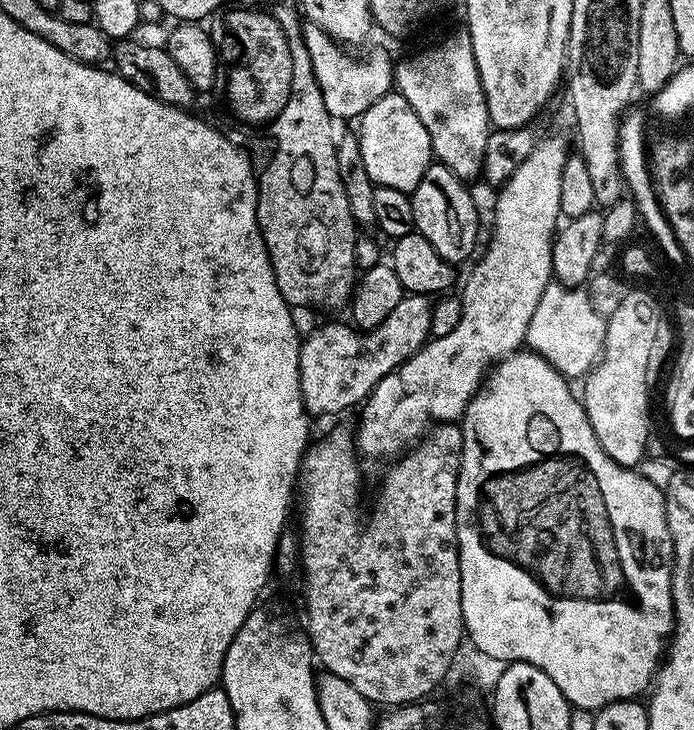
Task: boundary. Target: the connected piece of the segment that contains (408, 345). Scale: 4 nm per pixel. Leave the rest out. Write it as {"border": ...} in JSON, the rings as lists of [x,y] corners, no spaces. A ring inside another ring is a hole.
{"border":[[[405,294],[390,310],[390,318],[374,329],[357,331],[347,323],[324,324],[305,335],[300,346],[300,389],[309,417],[332,416],[363,405],[381,378],[428,343],[432,305],[429,297]]]}

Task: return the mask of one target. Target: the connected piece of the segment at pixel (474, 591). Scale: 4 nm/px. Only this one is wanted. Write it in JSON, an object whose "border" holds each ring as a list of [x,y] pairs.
{"border":[[[517,350],[506,359],[501,360],[489,371],[485,381],[480,385],[472,401],[466,406],[462,417],[464,429],[464,441],[462,442],[462,458],[460,459],[460,473],[456,483],[456,545],[460,547],[460,573],[462,574],[462,618],[464,619],[464,631],[466,636],[477,646],[478,650],[503,662],[526,662],[530,666],[538,666],[550,678],[554,678],[554,686],[562,690],[562,694],[568,699],[573,708],[586,708],[599,710],[605,708],[610,702],[619,700],[634,700],[641,694],[649,691],[655,677],[656,669],[662,663],[662,657],[666,652],[666,641],[672,635],[674,617],[672,614],[672,535],[666,522],[666,510],[664,509],[664,494],[661,488],[654,486],[654,482],[646,482],[646,478],[640,476],[639,471],[624,468],[618,462],[614,462],[602,450],[594,430],[590,426],[590,418],[584,413],[584,405],[574,393],[568,389],[569,381],[557,368],[550,366],[550,362],[543,360],[537,352],[531,350]]]}

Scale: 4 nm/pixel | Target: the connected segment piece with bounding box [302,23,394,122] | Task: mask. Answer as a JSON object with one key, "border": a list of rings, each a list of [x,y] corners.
{"border":[[[305,23],[302,28],[306,50],[313,63],[314,76],[321,88],[322,100],[333,121],[352,120],[364,115],[378,98],[387,96],[394,88],[394,60],[382,49],[376,48],[365,54],[361,60],[355,60],[351,51],[345,50],[335,40],[331,40],[317,24]]]}

